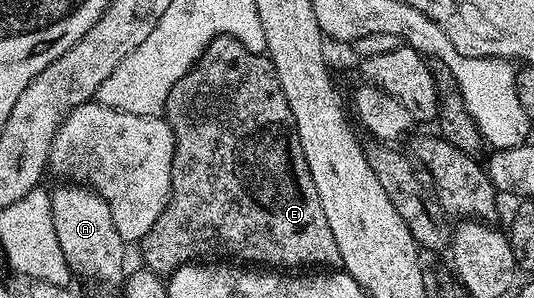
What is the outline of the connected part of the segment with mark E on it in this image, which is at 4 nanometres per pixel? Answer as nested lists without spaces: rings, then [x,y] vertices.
[[[230,35],[215,37],[197,58],[197,66],[191,68],[183,77],[179,77],[179,81],[175,81],[165,102],[163,118],[173,134],[171,193],[163,213],[159,213],[159,221],[151,225],[151,229],[139,243],[141,255],[145,258],[144,266],[148,270],[156,271],[162,277],[168,277],[184,263],[213,260],[240,261],[245,265],[264,265],[269,269],[337,269],[341,267],[339,245],[335,245],[331,225],[327,225],[323,205],[319,205],[319,193],[315,193],[315,181],[311,181],[311,169],[307,169],[307,161],[303,157],[303,145],[299,145],[299,133],[295,129],[295,117],[291,117],[291,105],[287,105],[287,97],[283,97],[279,77],[268,55],[261,51],[247,49],[245,44],[240,43],[238,39],[232,39]]]

